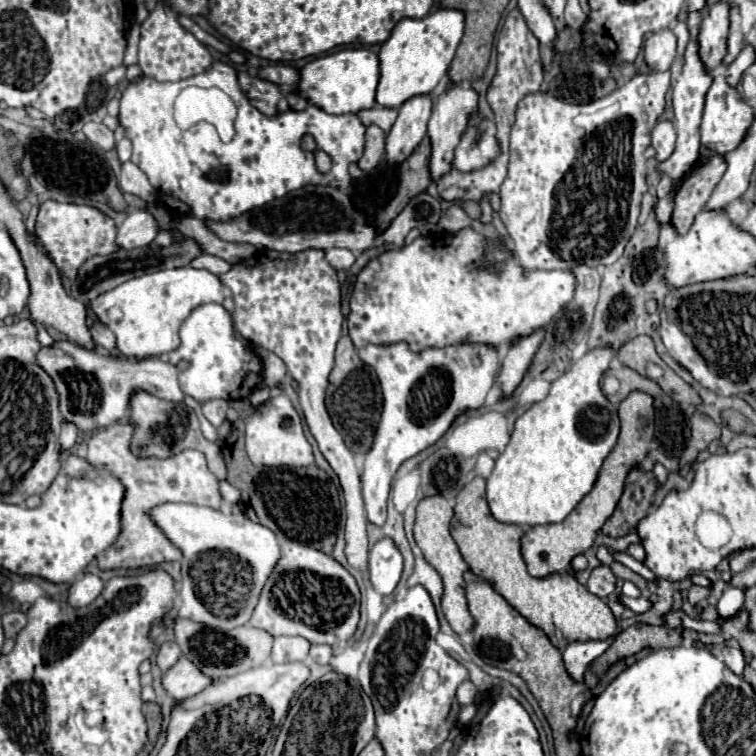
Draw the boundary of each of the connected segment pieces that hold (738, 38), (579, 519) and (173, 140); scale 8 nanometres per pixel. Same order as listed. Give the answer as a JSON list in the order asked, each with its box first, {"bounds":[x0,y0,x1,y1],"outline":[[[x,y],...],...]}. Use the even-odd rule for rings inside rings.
[{"bounds":[723,5,745,67],"outline":[[[731,5],[731,29],[729,29],[729,39],[727,39],[727,55],[723,57],[725,67],[729,67],[737,59],[743,45],[745,45],[745,41],[743,41],[743,33],[741,33],[739,9],[737,9],[737,5]]]},{"bounds":[521,391,655,577],"outline":[[[633,391],[621,405],[619,405],[619,419],[621,419],[621,433],[615,449],[605,459],[599,479],[589,495],[571,511],[567,521],[553,523],[553,525],[535,525],[531,527],[523,539],[521,539],[521,553],[527,563],[527,569],[533,577],[547,577],[551,573],[567,571],[571,567],[571,561],[575,555],[585,553],[589,547],[593,547],[597,533],[601,531],[603,523],[613,515],[613,509],[617,507],[617,501],[621,499],[625,477],[629,475],[629,469],[637,467],[647,455],[649,455],[649,443],[655,433],[655,407],[653,397],[649,393]]]},{"bounds":[119,61,365,221],"outline":[[[213,61],[213,65],[211,65],[205,73],[193,75],[193,77],[183,79],[183,81],[177,81],[177,83],[159,83],[159,81],[155,81],[155,79],[151,79],[151,77],[139,77],[137,81],[129,83],[129,87],[127,87],[127,89],[123,91],[123,95],[121,95],[119,123],[121,123],[123,129],[125,129],[125,137],[133,143],[133,157],[131,157],[131,161],[133,161],[133,163],[135,163],[135,165],[149,177],[151,185],[155,187],[159,205],[161,205],[168,213],[171,212],[170,214],[173,217],[191,216],[197,217],[197,219],[227,221],[227,219],[233,219],[233,217],[245,213],[245,211],[253,209],[253,207],[261,207],[261,205],[265,205],[265,203],[269,203],[269,201],[273,201],[273,199],[279,199],[279,197],[283,197],[283,195],[289,193],[289,191],[301,189],[301,187],[305,187],[305,185],[309,185],[309,183],[313,183],[313,185],[335,185],[335,187],[339,187],[339,189],[347,189],[347,187],[351,185],[349,165],[351,165],[351,163],[357,163],[357,161],[361,159],[361,155],[363,155],[363,147],[365,147],[365,125],[357,119],[357,115],[329,115],[329,113],[325,113],[323,109],[319,109],[319,107],[315,107],[315,105],[309,105],[305,111],[293,111],[293,109],[289,109],[289,111],[279,113],[279,115],[273,115],[273,117],[263,115],[261,111],[253,109],[253,105],[251,105],[251,103],[247,101],[247,97],[243,95],[241,87],[239,87],[239,83],[237,83],[237,73],[235,73],[235,69],[233,69],[231,65],[227,65],[227,63],[221,63],[221,61]],[[189,85],[197,85],[197,87],[219,87],[221,91],[225,91],[225,93],[235,101],[235,105],[237,105],[237,109],[239,109],[239,115],[237,115],[237,119],[235,119],[237,135],[235,135],[229,143],[223,143],[223,141],[219,139],[219,135],[217,135],[215,129],[189,129],[189,131],[183,131],[183,129],[177,127],[177,123],[173,121],[173,101],[175,101],[175,97],[177,97],[185,87],[189,87]],[[303,135],[311,135],[311,137],[315,139],[317,149],[319,149],[319,151],[325,151],[325,153],[331,157],[333,165],[331,165],[331,171],[329,171],[329,173],[319,173],[317,167],[315,167],[315,163],[313,163],[313,153],[301,149],[301,139],[303,139]]]}]

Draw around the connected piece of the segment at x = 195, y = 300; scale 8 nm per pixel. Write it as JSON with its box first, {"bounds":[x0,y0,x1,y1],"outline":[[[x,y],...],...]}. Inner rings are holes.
{"bounds":[91,267,225,357],"outline":[[[195,267],[165,269],[157,273],[147,273],[145,277],[135,277],[119,287],[99,295],[91,301],[91,309],[117,337],[117,349],[125,357],[153,357],[177,349],[179,327],[183,319],[203,303],[223,303],[225,285],[221,279],[207,271]]]}

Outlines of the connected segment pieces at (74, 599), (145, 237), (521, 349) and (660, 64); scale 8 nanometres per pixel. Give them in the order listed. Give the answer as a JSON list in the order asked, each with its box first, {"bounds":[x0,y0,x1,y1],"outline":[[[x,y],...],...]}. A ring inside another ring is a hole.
[{"bounds":[69,573,103,609],"outline":[[[83,573],[71,587],[69,587],[69,605],[75,609],[89,605],[99,593],[103,591],[103,581],[93,573]]]},{"bounds":[117,209,159,249],"outline":[[[133,209],[117,233],[117,245],[121,249],[135,249],[151,245],[159,233],[157,219],[145,209]]]},{"bounds":[499,329,545,399],"outline":[[[537,329],[531,335],[513,339],[513,343],[507,351],[507,357],[503,361],[501,375],[499,375],[503,399],[509,399],[513,395],[513,391],[519,387],[519,383],[523,381],[525,373],[529,371],[533,357],[535,357],[543,339],[545,339],[545,329]]]},{"bounds":[643,29,677,71],"outline":[[[671,29],[657,31],[645,41],[643,53],[651,71],[667,71],[677,57],[677,37]]]}]

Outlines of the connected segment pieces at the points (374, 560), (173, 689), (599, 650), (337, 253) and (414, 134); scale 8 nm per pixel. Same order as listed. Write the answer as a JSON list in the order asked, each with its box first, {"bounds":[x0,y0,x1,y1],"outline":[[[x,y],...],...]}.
[{"bounds":[369,537,403,595],"outline":[[[383,537],[377,541],[369,553],[369,573],[371,583],[375,591],[383,595],[391,595],[397,587],[403,571],[403,557],[397,545],[389,541],[389,537]]]},{"bounds":[163,657,217,701],"outline":[[[181,657],[169,671],[163,673],[165,691],[179,701],[201,693],[201,689],[207,689],[213,681],[217,679],[205,677],[205,673],[201,673],[201,669],[197,669],[197,665],[193,665],[187,657]]]},{"bounds":[563,641,603,681],"outline":[[[573,641],[563,651],[563,661],[575,681],[583,681],[587,665],[603,655],[603,641]]]},{"bounds":[325,249,357,271],"outline":[[[329,249],[325,251],[325,257],[337,271],[347,271],[357,259],[355,253],[351,253],[349,249]]]},{"bounds":[385,95,431,163],"outline":[[[415,95],[407,99],[397,115],[397,121],[387,135],[385,151],[389,163],[401,163],[413,153],[413,149],[427,135],[427,121],[431,115],[431,95]]]}]

